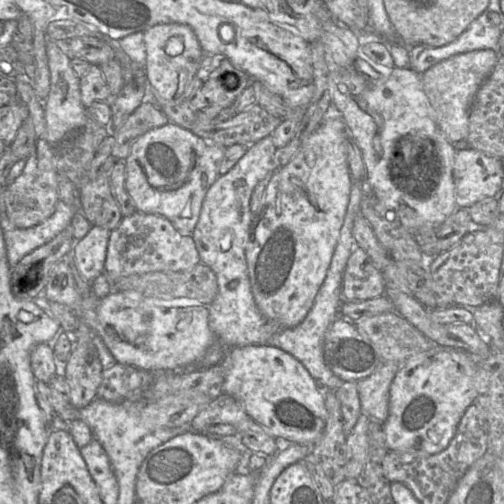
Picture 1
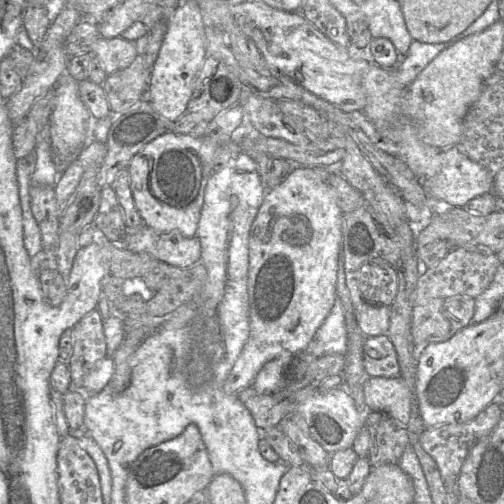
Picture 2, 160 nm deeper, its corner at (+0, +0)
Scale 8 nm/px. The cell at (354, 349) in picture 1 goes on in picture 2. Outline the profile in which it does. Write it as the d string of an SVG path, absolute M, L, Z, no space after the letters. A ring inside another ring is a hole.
M386 334L365 338L363 363L367 376L401 376L396 350Z

